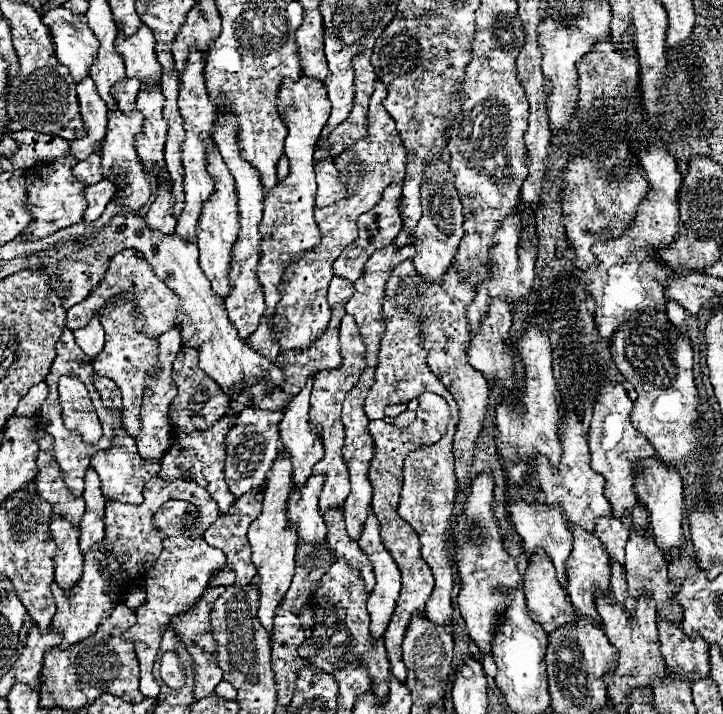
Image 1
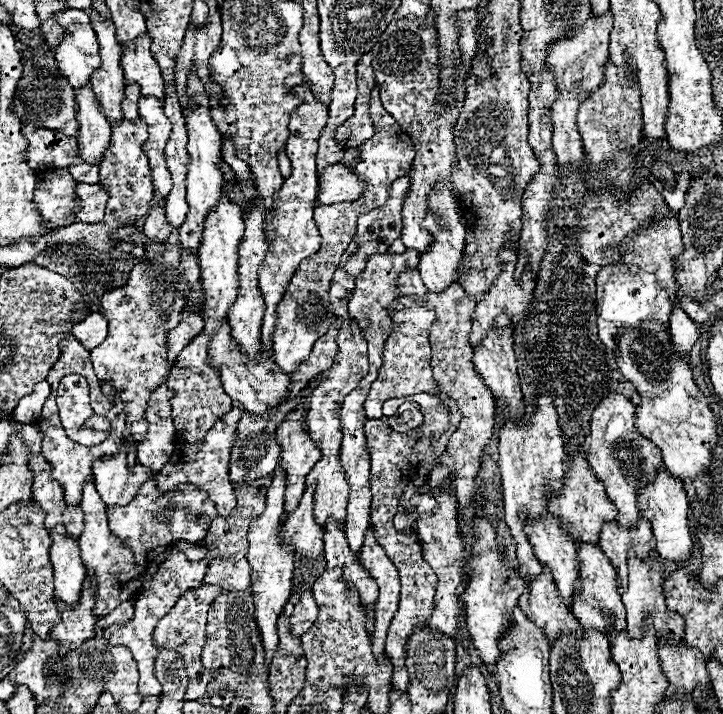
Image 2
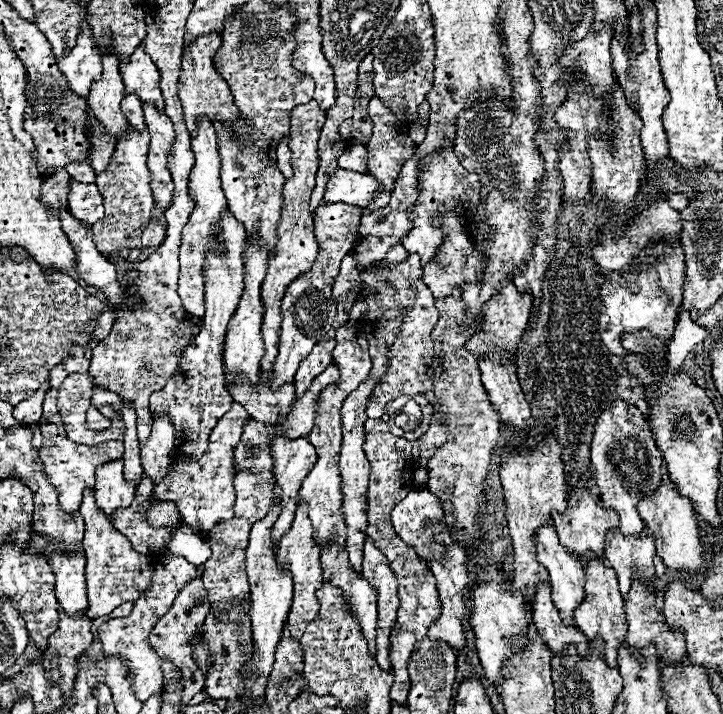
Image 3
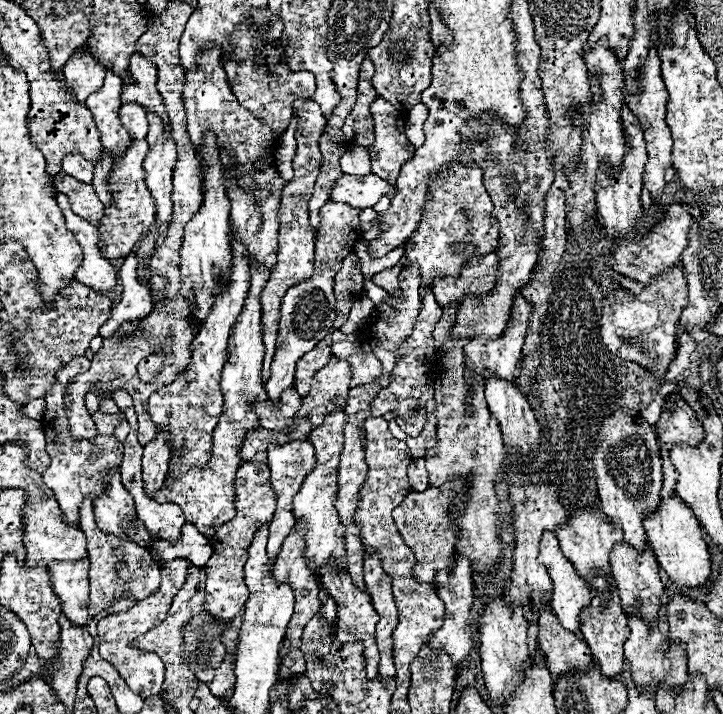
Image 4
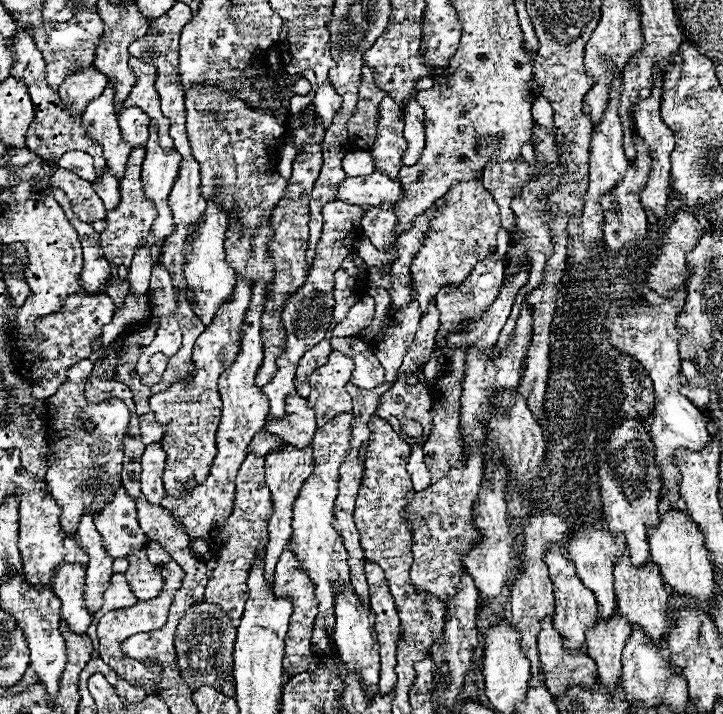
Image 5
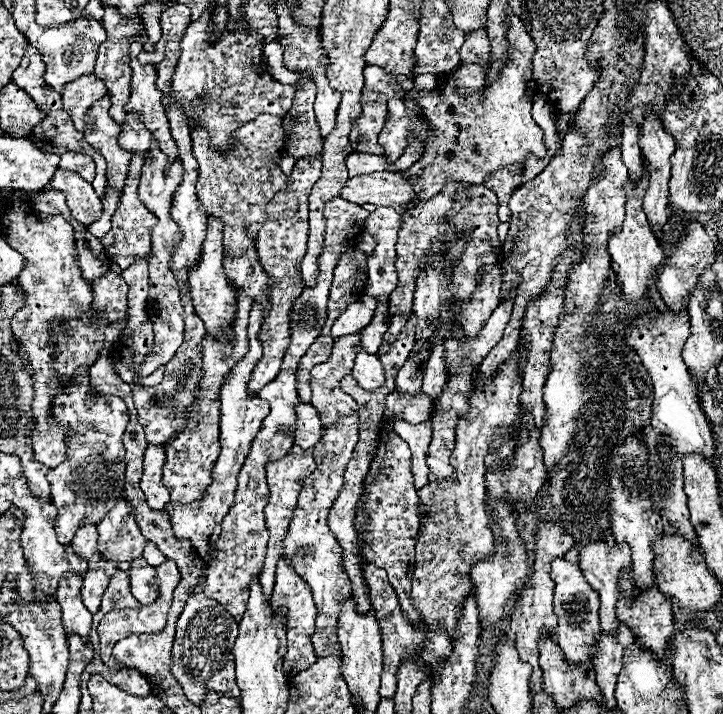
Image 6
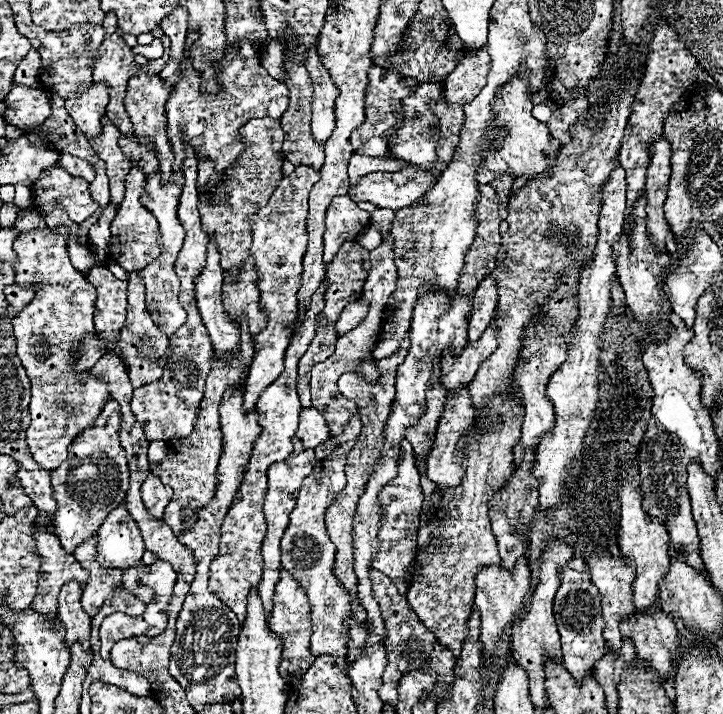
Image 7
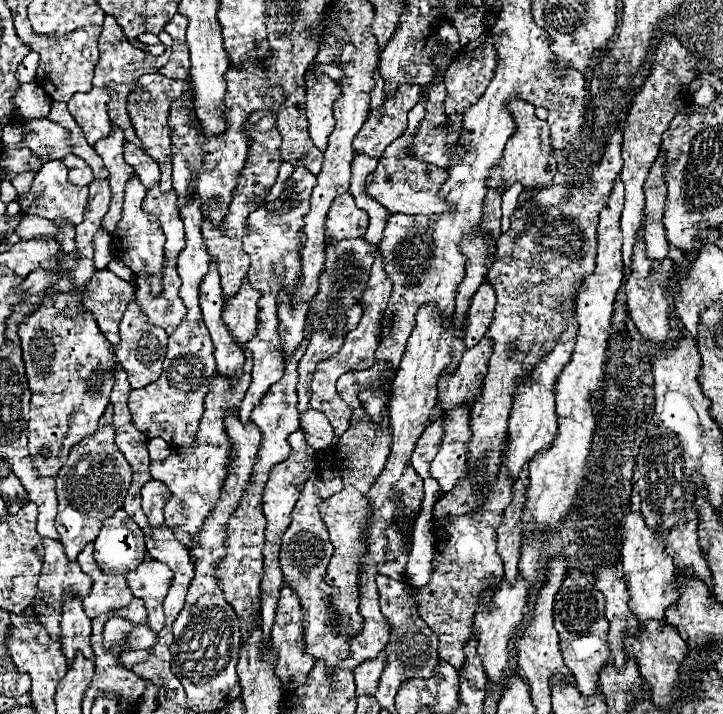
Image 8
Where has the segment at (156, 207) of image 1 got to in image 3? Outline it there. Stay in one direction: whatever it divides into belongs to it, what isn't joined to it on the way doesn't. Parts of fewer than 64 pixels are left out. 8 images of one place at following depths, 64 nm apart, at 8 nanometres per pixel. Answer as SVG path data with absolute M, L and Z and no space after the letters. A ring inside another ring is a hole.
M152 218L152 222L142 232L142 248L152 248L152 246L162 244L164 236L166 236L166 228L164 228L162 220Z

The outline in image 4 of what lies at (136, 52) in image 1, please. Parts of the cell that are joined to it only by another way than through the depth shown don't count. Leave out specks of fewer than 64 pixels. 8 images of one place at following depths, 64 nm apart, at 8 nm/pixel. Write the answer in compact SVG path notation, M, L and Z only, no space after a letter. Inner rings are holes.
M134 54L130 56L128 72L130 72L132 84L128 84L128 88L122 90L122 104L136 102L146 110L154 112L156 116L160 116L164 124L168 124L168 114L164 112L162 96L156 90L156 80L158 80L156 66L148 62L144 56Z

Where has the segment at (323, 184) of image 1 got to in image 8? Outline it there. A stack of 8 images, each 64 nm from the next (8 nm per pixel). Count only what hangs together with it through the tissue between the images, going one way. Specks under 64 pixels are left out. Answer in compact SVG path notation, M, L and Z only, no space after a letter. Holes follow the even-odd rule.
M426 96L408 112L408 128L406 132L394 140L382 154L380 162L378 162L378 168L368 176L366 180L366 190L368 194L378 200L380 204L384 204L392 214L410 214L410 216L430 216L430 214L444 214L452 208L452 204L438 196L440 192L440 186L446 182L448 178L448 170L446 168L440 168L440 166L434 166L434 164L428 164L428 162L422 162L422 160L416 160L408 148L414 144L414 134L420 126L420 122L424 120L424 114L426 114Z

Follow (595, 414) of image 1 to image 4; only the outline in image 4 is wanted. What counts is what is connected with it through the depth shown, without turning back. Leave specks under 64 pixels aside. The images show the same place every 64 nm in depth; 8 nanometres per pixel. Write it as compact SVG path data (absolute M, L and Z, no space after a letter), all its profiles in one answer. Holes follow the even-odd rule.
M622 408L602 422L596 442L598 446L594 454L594 474L598 484L600 510L612 524L622 526L624 540L642 552L646 550L646 532L642 522L658 508L664 482L656 432L638 412Z

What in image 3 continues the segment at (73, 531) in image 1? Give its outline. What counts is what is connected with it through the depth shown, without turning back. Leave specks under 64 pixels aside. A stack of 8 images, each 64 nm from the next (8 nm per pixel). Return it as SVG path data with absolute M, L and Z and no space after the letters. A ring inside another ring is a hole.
M56 554L48 558L56 576L56 598L68 616L84 614L88 610L86 598L86 558L82 554Z

